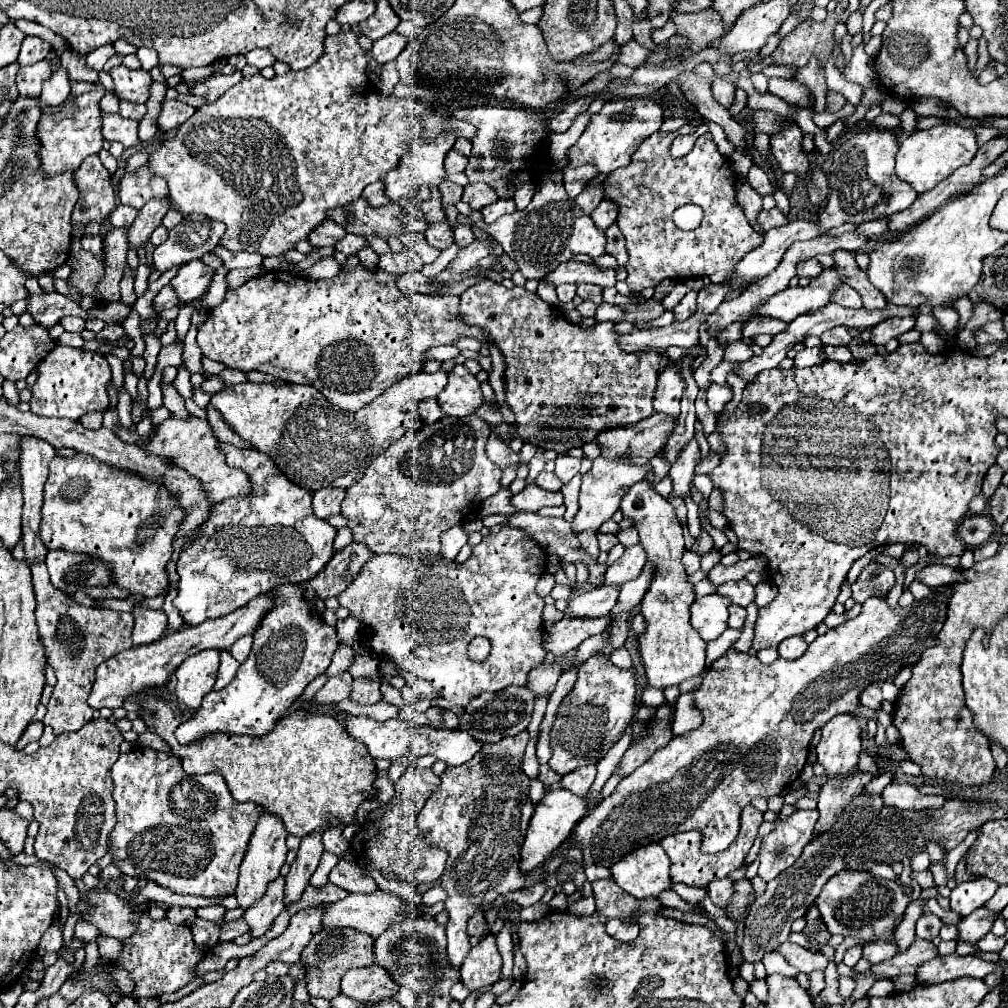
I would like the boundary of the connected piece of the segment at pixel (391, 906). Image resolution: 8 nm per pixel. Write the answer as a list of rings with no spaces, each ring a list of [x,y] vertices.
[[[375,890],[371,894],[357,894],[357,892],[349,892],[343,900],[337,900],[333,904],[325,906],[325,914],[323,914],[323,928],[355,928],[359,932],[371,934],[371,936],[379,936],[383,934],[383,930],[387,930],[387,926],[407,920],[407,918],[399,918],[399,902],[407,902],[405,898],[397,896],[395,892],[385,892],[385,890]]]

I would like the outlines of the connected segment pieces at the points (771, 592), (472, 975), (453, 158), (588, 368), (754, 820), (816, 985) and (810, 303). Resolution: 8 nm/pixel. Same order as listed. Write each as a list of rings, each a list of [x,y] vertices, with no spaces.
[[[770,580],[759,583],[755,587],[756,596],[754,602],[762,608],[773,601],[778,594],[778,589]]]
[[[487,934],[467,954],[467,958],[461,966],[461,982],[469,990],[487,988],[501,978],[501,964],[503,964],[503,958],[497,950],[495,936]]]
[[[451,148],[447,152],[447,158],[445,158],[445,170],[447,170],[447,174],[461,172],[461,170],[465,170],[465,166],[467,166],[467,158],[461,156],[455,148]]]
[[[483,280],[471,288],[467,288],[461,296],[459,296],[459,314],[463,318],[463,322],[467,326],[479,326],[481,330],[487,330],[489,334],[489,340],[491,344],[497,346],[497,350],[501,354],[505,354],[505,404],[511,408],[511,412],[515,414],[515,424],[507,424],[503,420],[503,414],[501,414],[501,406],[497,402],[483,402],[483,406],[479,406],[479,410],[475,410],[475,416],[483,418],[489,426],[491,426],[491,432],[499,434],[503,440],[513,440],[513,438],[521,438],[523,442],[529,442],[529,444],[535,444],[537,448],[541,450],[555,450],[559,454],[565,454],[573,448],[583,448],[583,444],[587,442],[593,442],[601,432],[605,430],[611,430],[611,428],[619,428],[619,426],[631,426],[635,422],[641,422],[643,418],[649,418],[655,410],[653,410],[653,400],[655,400],[655,386],[657,386],[657,376],[659,376],[659,370],[661,370],[661,360],[663,356],[657,352],[657,350],[647,350],[647,352],[623,352],[621,346],[619,346],[619,332],[615,332],[615,324],[613,322],[597,322],[595,326],[591,328],[585,328],[585,326],[577,326],[577,324],[571,324],[561,312],[559,308],[543,302],[537,294],[531,294],[527,292],[525,288],[505,288],[503,284],[497,284],[493,280]]]
[[[745,806],[743,814],[741,814],[739,836],[729,846],[729,850],[719,852],[719,854],[703,854],[697,846],[697,832],[681,832],[681,834],[663,838],[661,846],[665,848],[667,856],[671,858],[671,880],[687,884],[687,886],[707,886],[709,882],[713,882],[717,878],[729,878],[729,874],[733,870],[743,866],[743,860],[745,860],[749,848],[753,846],[753,840],[757,836],[757,828],[761,826],[761,822],[763,822],[763,814],[753,806]]]
[[[811,972],[809,974],[809,994],[815,998],[815,994],[819,994],[825,988],[825,980],[823,980],[823,972]]]
[[[835,266],[825,268],[817,278],[811,280],[809,286],[805,288],[789,286],[783,292],[771,296],[767,304],[759,308],[757,314],[791,322],[799,314],[807,314],[807,312],[827,306],[827,302],[831,302],[831,294],[841,284],[843,284],[843,278],[839,278],[839,270],[835,270]]]

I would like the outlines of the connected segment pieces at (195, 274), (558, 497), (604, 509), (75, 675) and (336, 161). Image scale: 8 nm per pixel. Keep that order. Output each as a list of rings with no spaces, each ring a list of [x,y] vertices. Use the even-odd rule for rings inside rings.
[[[191,260],[179,266],[177,274],[171,278],[171,286],[181,302],[191,302],[199,298],[211,284],[213,270],[201,260]]]
[[[525,486],[519,494],[513,494],[511,504],[517,510],[539,510],[543,506],[561,506],[563,494],[561,492],[547,492],[539,486]]]
[[[595,458],[593,460],[593,468],[583,474],[583,484],[581,484],[581,492],[579,492],[579,512],[575,514],[575,518],[571,520],[573,532],[579,534],[583,530],[593,530],[597,532],[599,526],[603,522],[607,522],[617,510],[619,510],[619,502],[623,496],[623,490],[639,480],[645,480],[647,476],[647,468],[645,466],[631,466],[625,462],[611,462],[605,458]]]
[[[45,562],[33,564],[31,572],[33,572],[33,588],[37,600],[35,616],[37,616],[39,636],[45,646],[45,658],[53,666],[57,676],[57,684],[53,686],[53,694],[47,704],[47,714],[43,718],[43,724],[51,726],[55,736],[59,736],[65,732],[79,730],[93,718],[95,710],[87,706],[87,698],[91,694],[95,668],[107,658],[133,646],[131,644],[133,614],[75,604],[69,596],[65,596],[51,584]]]
[[[339,32],[335,36],[327,36],[325,38],[325,50],[319,56],[319,60],[299,72],[289,70],[283,76],[275,76],[271,80],[263,78],[261,74],[255,76],[245,76],[239,84],[235,84],[233,88],[229,88],[217,102],[213,104],[203,104],[197,108],[197,112],[179,126],[177,134],[173,138],[159,138],[159,146],[153,148],[149,152],[149,160],[147,166],[155,176],[161,176],[169,182],[171,186],[171,202],[177,206],[177,210],[181,214],[205,214],[211,220],[223,222],[227,226],[221,244],[227,250],[245,250],[245,252],[257,252],[261,256],[283,256],[285,252],[293,250],[295,244],[299,240],[307,240],[307,236],[327,220],[327,210],[335,210],[339,206],[347,206],[351,204],[355,198],[361,196],[361,192],[365,190],[367,184],[371,182],[379,182],[383,180],[383,176],[387,174],[387,170],[393,170],[399,164],[399,158],[403,158],[403,154],[407,152],[407,138],[415,138],[415,134],[439,134],[439,130],[443,130],[443,126],[447,126],[447,130],[455,130],[455,138],[467,138],[471,140],[477,130],[463,120],[457,118],[447,118],[447,122],[443,122],[443,118],[439,118],[437,114],[433,114],[431,110],[423,108],[417,100],[413,98],[397,98],[397,96],[385,96],[375,92],[375,88],[371,88],[369,80],[367,80],[367,54],[365,50],[357,44],[357,36],[353,32]]]

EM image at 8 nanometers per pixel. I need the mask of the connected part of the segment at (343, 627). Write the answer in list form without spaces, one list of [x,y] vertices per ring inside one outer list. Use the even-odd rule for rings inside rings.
[[[349,616],[349,618],[345,618],[345,620],[339,620],[337,622],[337,638],[339,638],[339,642],[341,644],[347,644],[347,646],[353,646],[355,644],[355,640],[359,640],[359,636],[361,636],[361,632],[363,632],[363,628],[359,628],[361,624],[359,624],[359,620],[355,620],[353,616]]]

